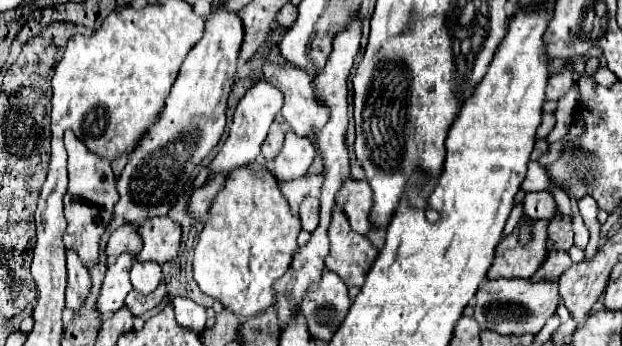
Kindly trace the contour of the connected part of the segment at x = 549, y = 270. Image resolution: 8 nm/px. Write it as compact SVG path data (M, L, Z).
M551 251L549 257L547 257L547 261L543 263L543 267L541 267L539 271L535 271L531 279L533 279L533 281L543 279L543 277L553 277L553 279L557 279L567 267L571 267L571 259L569 259L567 251Z

